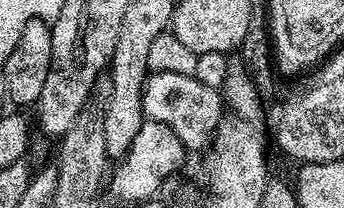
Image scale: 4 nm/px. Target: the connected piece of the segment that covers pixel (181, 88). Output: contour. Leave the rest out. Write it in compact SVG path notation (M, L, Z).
M182 72L149 73L140 99L145 119L166 128L167 133L181 142L188 152L207 151L213 145L216 129L226 114L224 99L217 87L202 84L199 78Z

